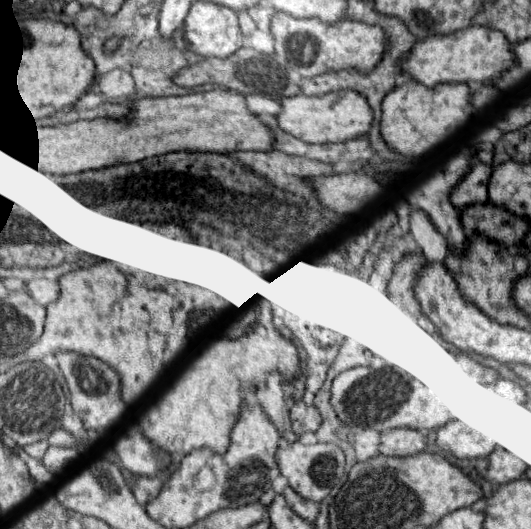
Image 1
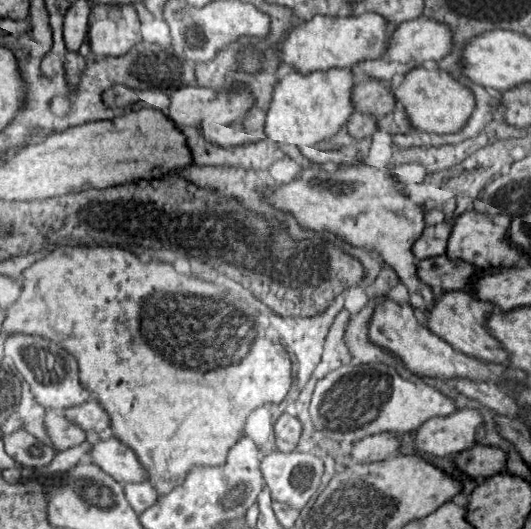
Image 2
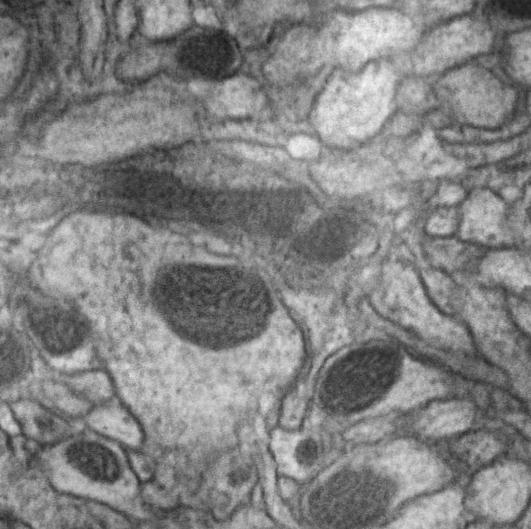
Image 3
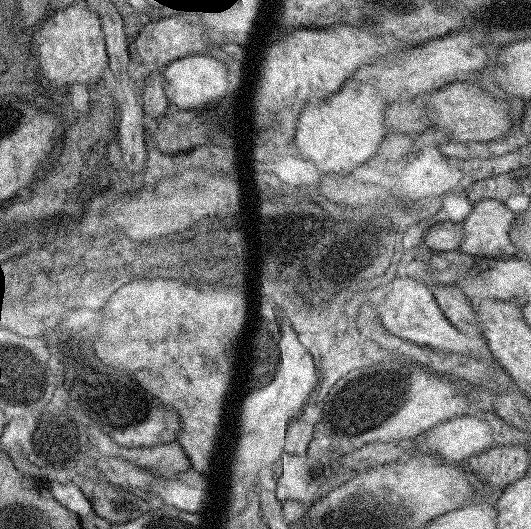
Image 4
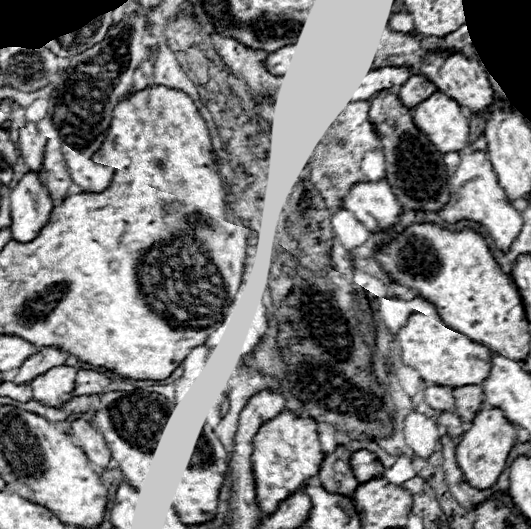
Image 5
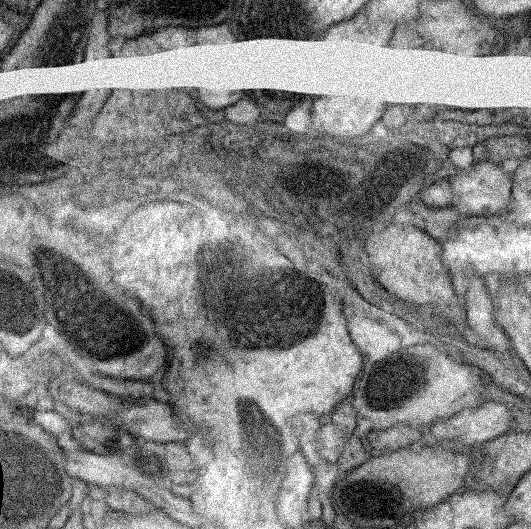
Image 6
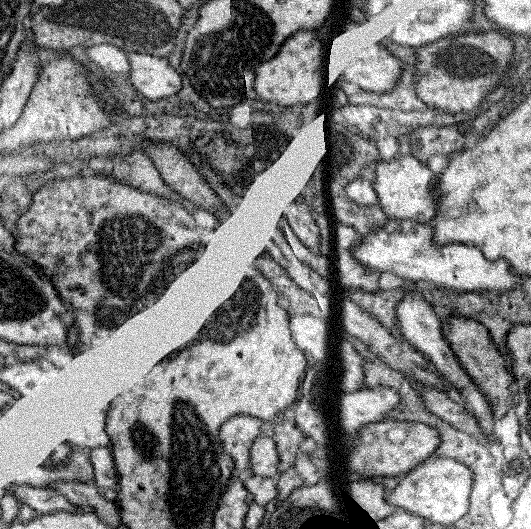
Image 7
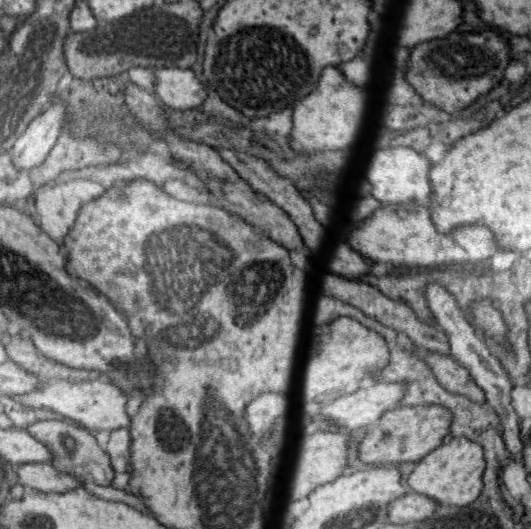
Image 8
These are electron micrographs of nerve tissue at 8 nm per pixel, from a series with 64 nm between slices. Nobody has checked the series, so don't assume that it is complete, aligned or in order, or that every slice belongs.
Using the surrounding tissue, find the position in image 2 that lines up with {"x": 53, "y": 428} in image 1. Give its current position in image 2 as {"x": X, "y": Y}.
{"x": 13, "y": 415}

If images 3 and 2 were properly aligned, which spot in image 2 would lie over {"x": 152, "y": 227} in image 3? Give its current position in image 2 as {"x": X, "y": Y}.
{"x": 138, "y": 256}

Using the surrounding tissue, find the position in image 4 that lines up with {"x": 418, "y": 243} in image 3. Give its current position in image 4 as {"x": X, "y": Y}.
{"x": 428, "y": 259}

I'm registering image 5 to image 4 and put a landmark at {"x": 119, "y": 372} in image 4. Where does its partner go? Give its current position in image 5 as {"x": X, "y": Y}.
{"x": 105, "y": 113}

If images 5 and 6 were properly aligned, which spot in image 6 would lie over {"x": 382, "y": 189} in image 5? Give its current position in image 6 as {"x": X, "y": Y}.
{"x": 209, "y": 33}

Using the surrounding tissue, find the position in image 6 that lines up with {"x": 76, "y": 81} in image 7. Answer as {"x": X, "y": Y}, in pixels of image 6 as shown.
{"x": 142, "y": 99}

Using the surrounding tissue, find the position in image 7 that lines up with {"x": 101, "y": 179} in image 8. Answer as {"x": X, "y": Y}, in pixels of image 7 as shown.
{"x": 65, "y": 163}

